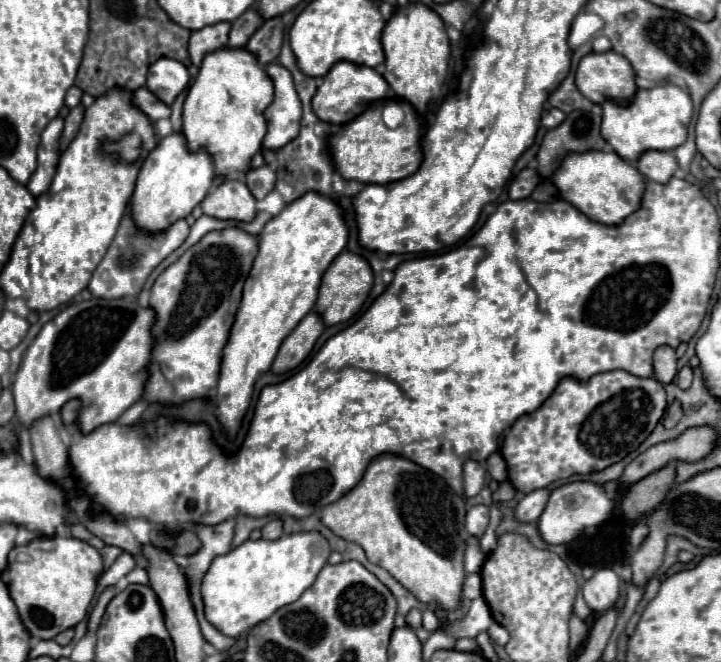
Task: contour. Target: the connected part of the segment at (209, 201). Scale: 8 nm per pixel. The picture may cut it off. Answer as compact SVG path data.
M225 180L215 190L211 190L201 208L207 216L219 220L237 220L237 222L251 222L257 214L257 200L253 198L251 190L241 180Z

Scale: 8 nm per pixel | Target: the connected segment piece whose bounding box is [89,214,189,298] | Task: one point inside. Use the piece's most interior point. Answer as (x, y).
(130, 259)

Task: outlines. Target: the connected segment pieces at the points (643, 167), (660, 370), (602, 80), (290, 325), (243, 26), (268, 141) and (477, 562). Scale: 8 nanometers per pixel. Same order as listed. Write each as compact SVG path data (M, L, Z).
M645 150L635 166L645 178L661 184L665 184L679 168L673 154L661 150Z
M661 346L655 350L653 356L653 368L655 368L655 378L661 384L669 384L675 380L675 366L677 366L677 358L675 358L675 350L669 346Z
M609 50L609 52L603 52L603 54L591 52L591 54L583 56L579 66L577 66L575 84L577 84L579 92L591 102L601 104L601 102L605 102L609 98L609 100L613 100L617 104L629 104L633 100L635 90L637 90L633 78L635 78L635 74L633 74L633 68L629 66L629 60L625 56Z
M313 192L287 204L285 210L279 216L273 216L265 224L263 232L259 234L259 252L257 252L253 268L245 280L245 288L243 288L243 296L241 296L241 302L239 302L239 308L235 314L235 322L229 330L229 340L223 348L221 372L219 372L219 382L217 382L215 400L213 400L215 416L221 424L221 432L225 434L227 440L233 440L237 436L237 432L241 430L243 418L253 400L255 382L259 380L259 376L263 376L271 370L271 364L277 356L281 342L313 310L321 276L331 266L335 256L339 256L343 252L343 248L347 244L347 236L349 236L349 230L343 222L341 210L335 204L335 200L331 200L323 194L313 194Z
M249 8L245 14L241 14L233 26L231 26L231 32L229 32L229 42L227 42L227 48L245 48L247 40L251 38L251 34L261 26L261 18L257 16L255 8Z
M271 62L265 66L265 72L273 80L275 98L265 110L267 136L263 138L263 146L269 150L279 150L299 134L301 102L289 70L277 62Z
M469 536L465 542L465 570L467 572L481 572L481 566L485 562L485 556L479 550L479 538Z

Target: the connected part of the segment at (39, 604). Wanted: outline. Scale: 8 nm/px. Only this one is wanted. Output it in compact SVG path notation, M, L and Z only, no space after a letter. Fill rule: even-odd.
M37 536L27 546L17 546L13 550L1 578L9 586L9 594L27 632L37 638L53 640L59 632L77 626L87 616L99 574L103 574L103 560L99 550L95 550L91 544L77 538ZM19 552L29 554L31 560L15 562L15 554Z

